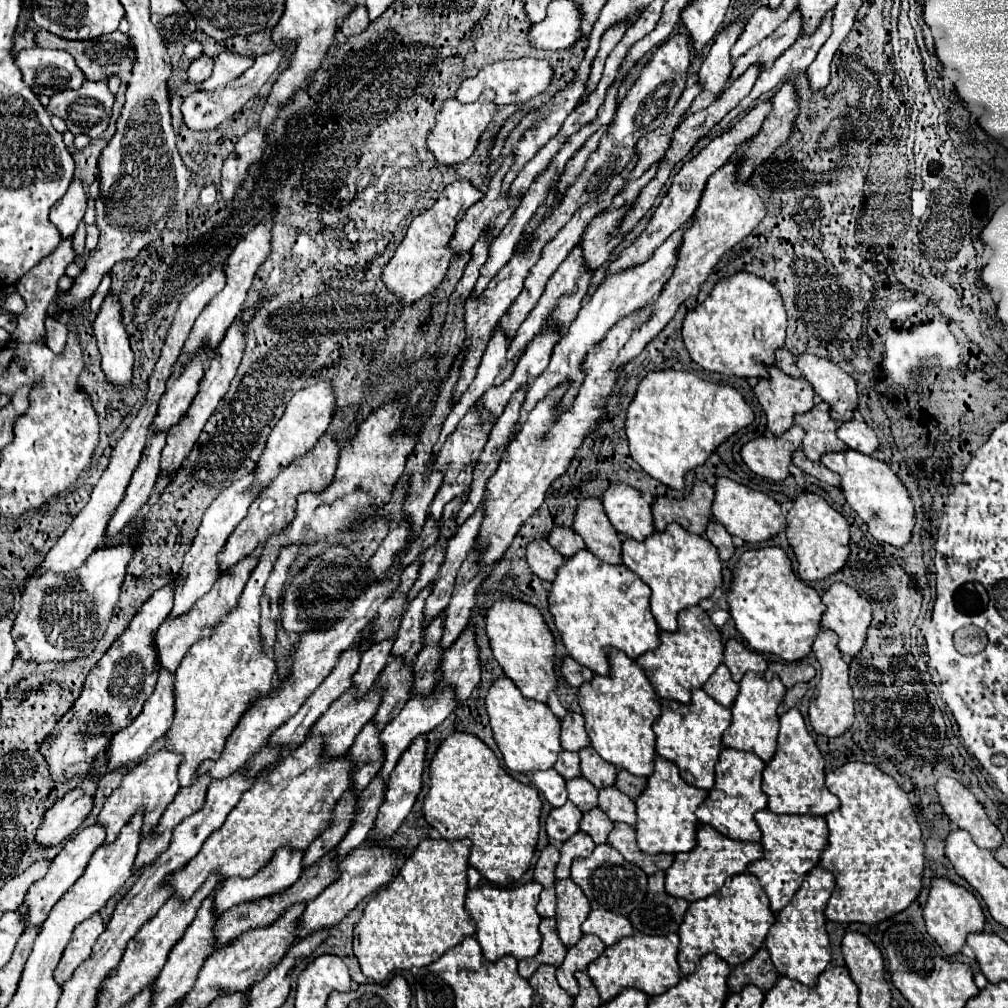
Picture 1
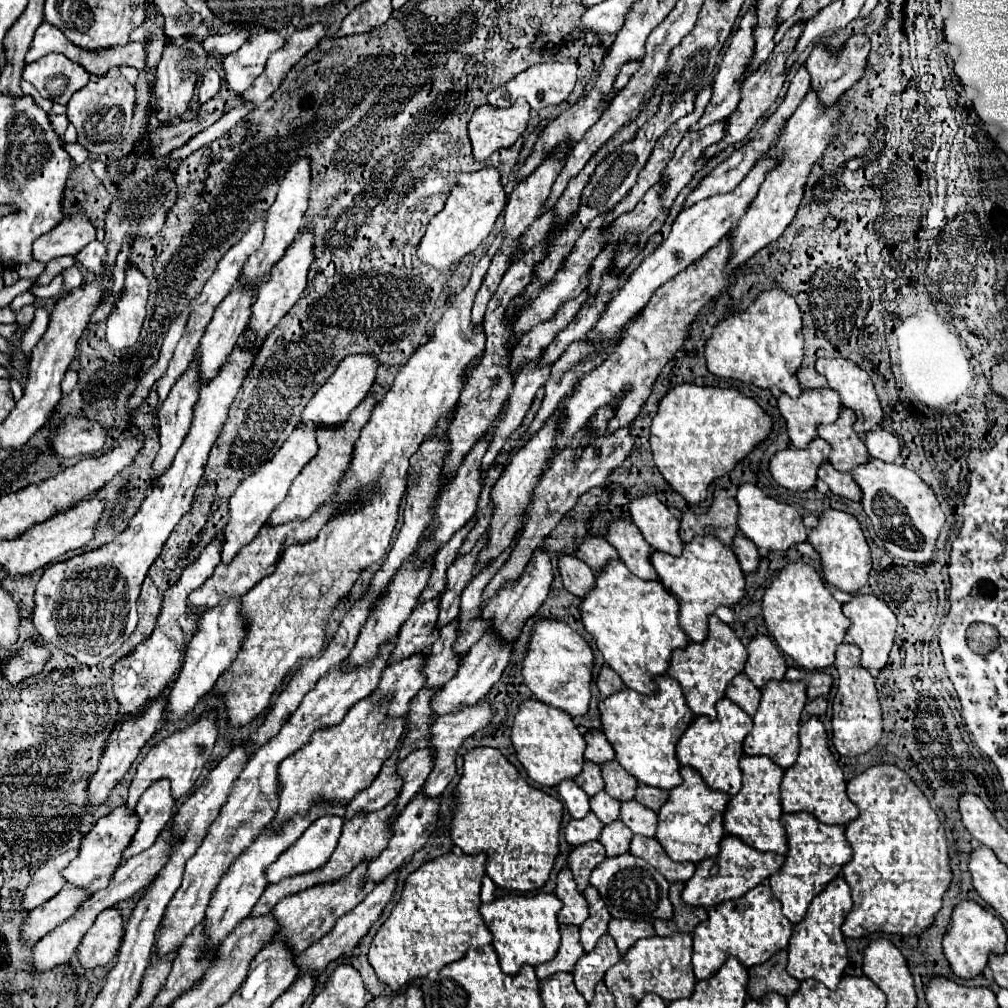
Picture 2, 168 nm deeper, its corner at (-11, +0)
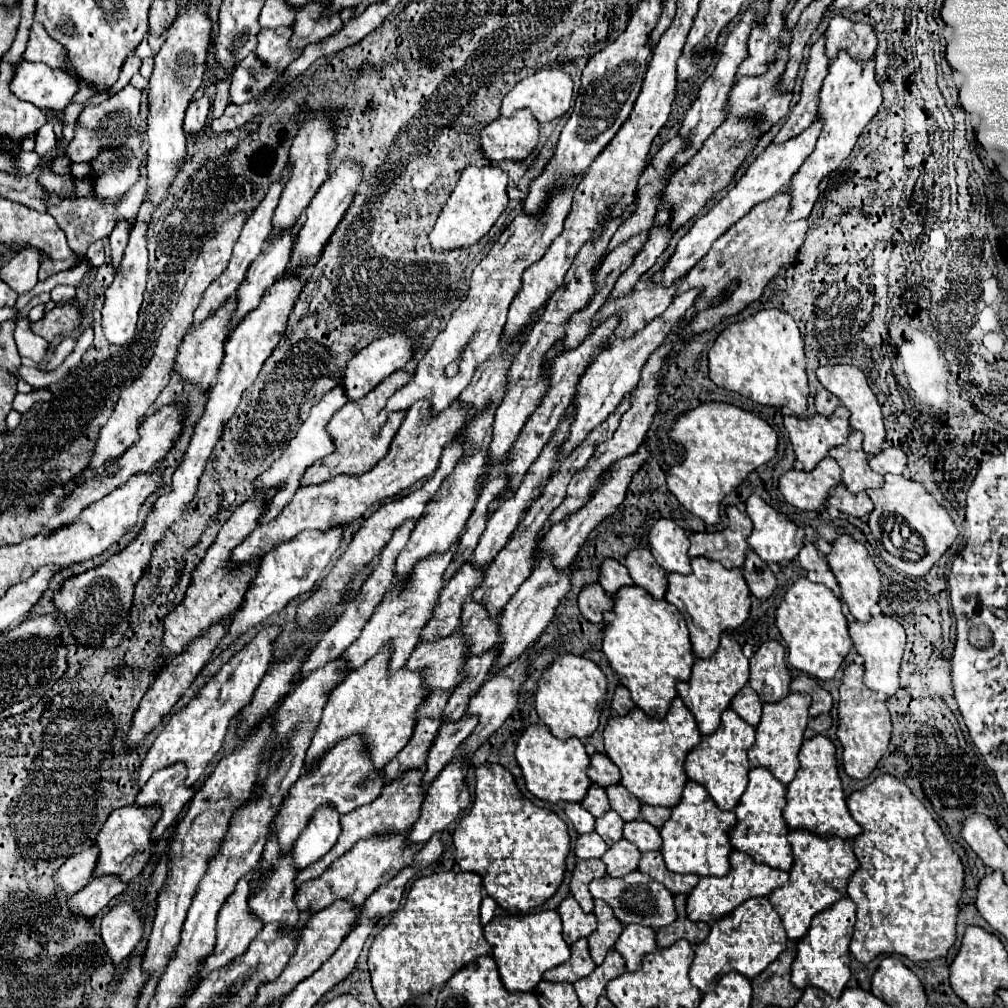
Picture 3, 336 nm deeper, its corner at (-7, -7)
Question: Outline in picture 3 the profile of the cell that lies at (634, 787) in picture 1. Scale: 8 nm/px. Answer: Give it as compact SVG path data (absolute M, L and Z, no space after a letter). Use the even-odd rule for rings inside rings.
M641 805L641 815L647 823L661 829L661 825L669 819L671 809L669 807L653 807L653 805Z

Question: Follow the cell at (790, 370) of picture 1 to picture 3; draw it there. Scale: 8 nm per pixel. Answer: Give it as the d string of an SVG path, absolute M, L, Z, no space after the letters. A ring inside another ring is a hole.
M821 387L821 389L817 391L815 407L817 407L817 413L819 413L819 415L823 415L823 417L831 417L833 411L835 411L839 405L841 405L841 401L839 401L833 393L829 393L827 389Z

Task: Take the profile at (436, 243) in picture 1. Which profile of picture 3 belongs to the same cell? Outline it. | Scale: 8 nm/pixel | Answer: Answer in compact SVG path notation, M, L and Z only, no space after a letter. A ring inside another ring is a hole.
M469 165L469 169L461 173L461 179L457 181L451 197L447 199L443 211L439 213L439 219L433 231L429 233L429 241L433 249L469 247L477 243L483 235L487 235L493 223L507 207L507 201L509 201L507 183L509 183L509 175L497 165L487 165L487 167Z

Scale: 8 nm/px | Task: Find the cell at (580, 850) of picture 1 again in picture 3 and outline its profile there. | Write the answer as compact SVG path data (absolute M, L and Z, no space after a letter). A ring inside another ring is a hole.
M589 859L589 861L579 861L575 871L573 871L573 877L571 877L571 883L569 883L569 889L571 889L571 895L575 897L575 901L581 905L581 909L585 913L593 911L593 897L587 889L587 885L593 881L593 879L599 879L605 875L605 863L601 859Z

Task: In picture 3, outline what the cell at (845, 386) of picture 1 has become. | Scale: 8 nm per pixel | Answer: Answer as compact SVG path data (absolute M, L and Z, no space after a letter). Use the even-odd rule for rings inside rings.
M833 365L833 367L819 367L817 369L817 379L819 383L831 391L833 395L839 397L839 401L851 411L851 427L863 433L863 449L867 455L877 455L881 451L881 445L885 441L885 427L883 427L883 417L881 409L877 405L877 399L867 383L867 377L861 369L853 365Z

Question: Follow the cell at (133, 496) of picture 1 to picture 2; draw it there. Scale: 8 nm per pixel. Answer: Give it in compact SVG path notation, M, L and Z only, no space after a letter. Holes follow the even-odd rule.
M191 362L187 372L175 382L173 390L169 392L167 400L163 402L159 410L161 420L161 448L157 452L157 458L153 462L153 482L169 470L185 434L189 432L191 418L193 418L193 406L199 400L199 384L197 384L197 362Z

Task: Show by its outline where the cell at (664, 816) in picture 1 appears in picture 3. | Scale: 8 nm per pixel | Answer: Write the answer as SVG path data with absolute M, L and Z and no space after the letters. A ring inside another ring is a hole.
M689 781L683 789L681 803L671 809L671 819L661 827L663 837L663 859L665 867L675 873L695 873L699 877L715 875L723 877L729 871L729 853L733 845L729 841L729 831L735 825L733 811L721 811L715 801L705 793L705 787Z

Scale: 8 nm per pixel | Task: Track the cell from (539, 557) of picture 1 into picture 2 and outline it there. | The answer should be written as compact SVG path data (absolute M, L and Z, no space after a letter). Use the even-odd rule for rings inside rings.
M563 554L559 558L559 574L561 574L563 586L579 598L595 586L593 570L583 560L579 560L575 556Z

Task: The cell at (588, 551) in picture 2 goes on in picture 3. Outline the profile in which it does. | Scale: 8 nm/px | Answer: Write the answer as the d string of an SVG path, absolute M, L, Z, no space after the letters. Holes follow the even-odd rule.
M605 559L601 563L599 583L609 595L615 595L617 589L621 589L625 585L635 585L631 575L629 575L629 571L627 571L627 567L621 565L619 561L613 561L613 559Z

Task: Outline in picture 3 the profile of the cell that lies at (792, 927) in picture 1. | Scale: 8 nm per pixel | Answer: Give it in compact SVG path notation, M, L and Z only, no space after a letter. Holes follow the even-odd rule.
M843 897L835 905L813 917L809 933L797 941L797 957L793 961L793 971L791 971L793 985L797 985L799 989L819 987L827 991L831 997L841 997L841 991L845 989L851 977L849 943L853 937L855 909L857 907L853 905L853 901L849 897Z

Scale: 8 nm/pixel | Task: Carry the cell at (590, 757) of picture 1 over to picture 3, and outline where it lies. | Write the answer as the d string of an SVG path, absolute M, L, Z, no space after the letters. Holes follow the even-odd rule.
M611 785L607 787L611 809L621 815L623 821L639 821L641 819L641 801L633 797L623 785Z

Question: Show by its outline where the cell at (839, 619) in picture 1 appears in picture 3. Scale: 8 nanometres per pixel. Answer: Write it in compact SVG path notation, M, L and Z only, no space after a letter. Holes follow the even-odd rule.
M875 615L871 617L867 623L855 621L849 625L849 633L851 639L855 643L857 653L865 659L865 685L879 693L881 697L893 697L895 691L899 689L899 667L901 667L901 657L903 657L903 649L905 649L905 631L903 627L885 615Z

